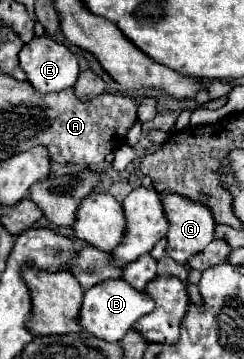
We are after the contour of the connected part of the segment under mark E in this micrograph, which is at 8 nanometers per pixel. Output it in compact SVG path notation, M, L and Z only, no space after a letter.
M48 35L34 37L22 47L20 67L40 93L60 93L74 87L80 73L74 53Z

